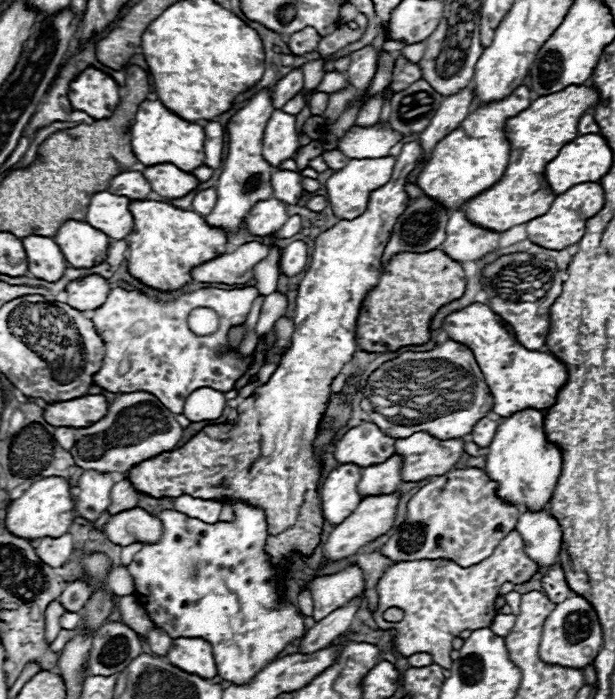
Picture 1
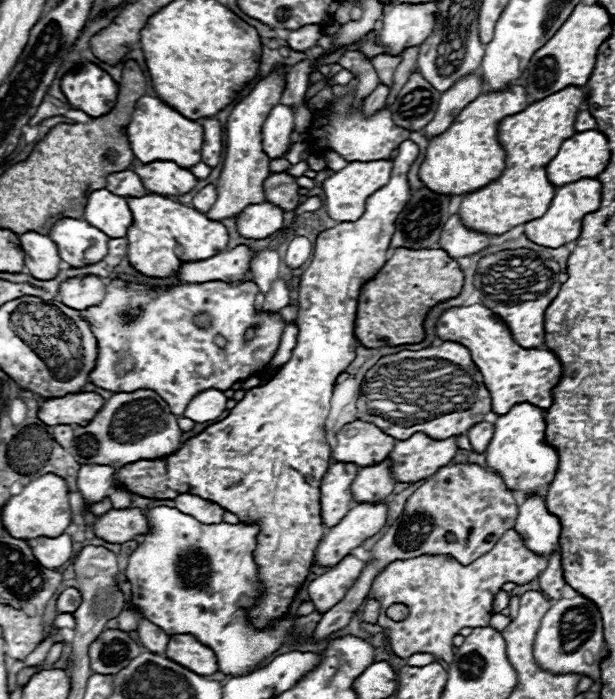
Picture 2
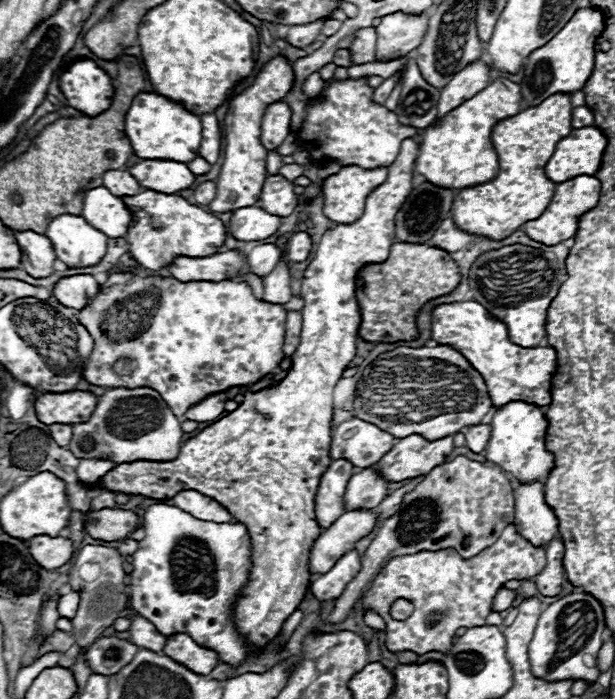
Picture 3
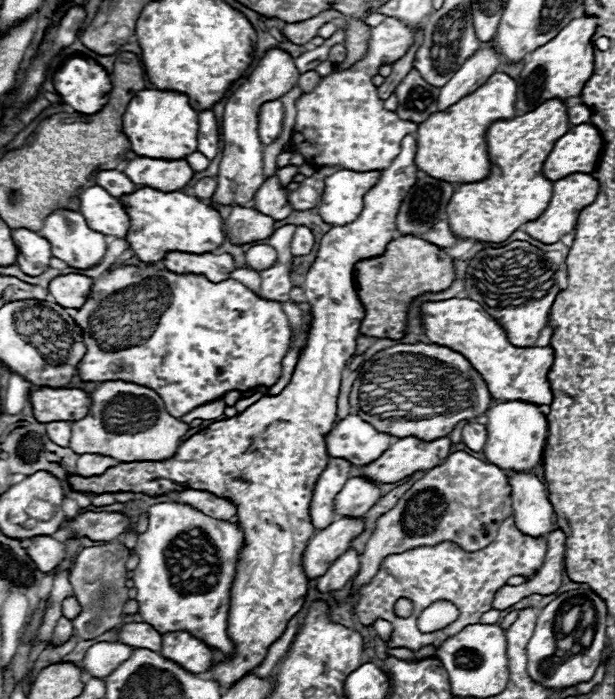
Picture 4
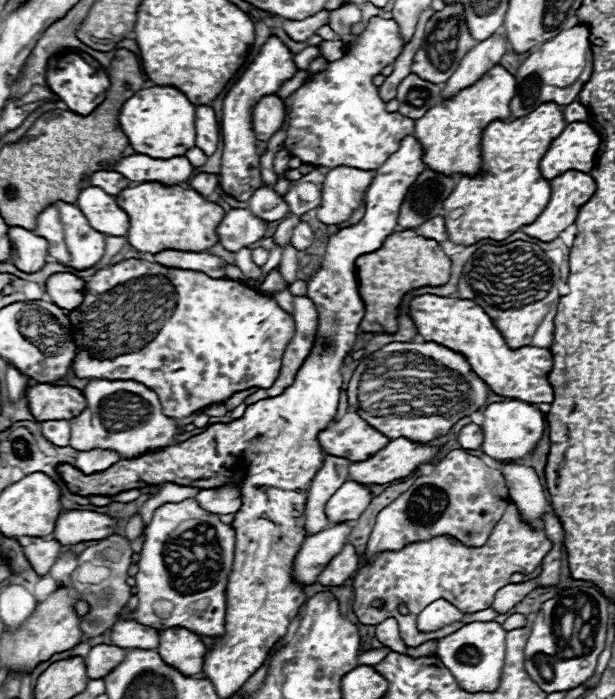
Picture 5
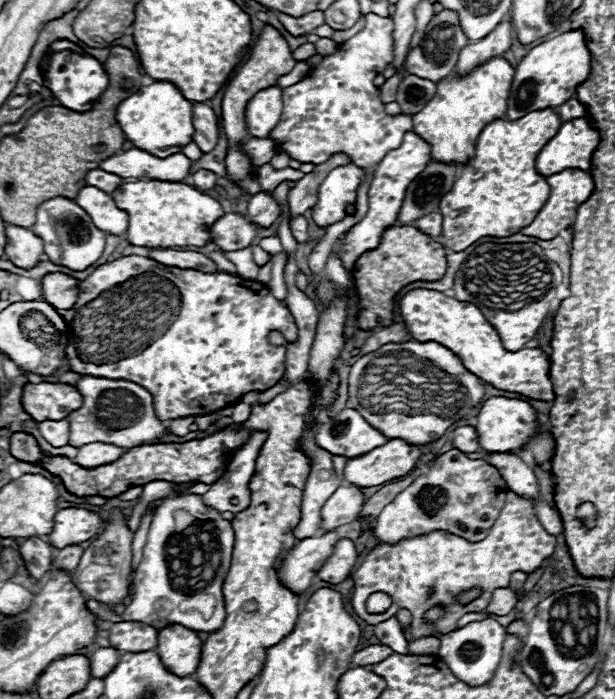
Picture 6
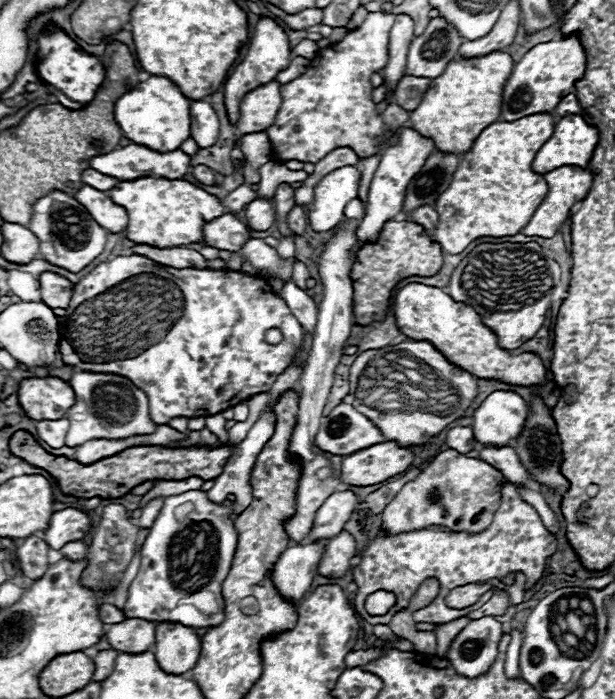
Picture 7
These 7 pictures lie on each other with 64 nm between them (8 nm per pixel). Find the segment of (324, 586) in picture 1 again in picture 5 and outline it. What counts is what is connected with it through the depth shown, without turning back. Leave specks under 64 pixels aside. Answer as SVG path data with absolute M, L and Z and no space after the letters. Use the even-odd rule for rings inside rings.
M346 544L338 556L330 560L324 572L318 576L322 586L342 586L358 570L358 554L352 544Z

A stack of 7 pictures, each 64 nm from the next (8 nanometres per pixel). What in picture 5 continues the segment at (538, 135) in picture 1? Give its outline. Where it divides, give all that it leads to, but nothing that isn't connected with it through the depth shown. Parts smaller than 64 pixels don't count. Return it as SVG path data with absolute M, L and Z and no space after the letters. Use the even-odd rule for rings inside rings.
M556 102L540 104L534 112L516 120L494 120L482 134L482 174L476 178L462 176L456 190L444 202L444 220L450 242L476 244L484 238L506 240L520 230L524 222L532 222L548 204L552 188L542 180L540 158L548 152L554 138L566 128L562 108Z

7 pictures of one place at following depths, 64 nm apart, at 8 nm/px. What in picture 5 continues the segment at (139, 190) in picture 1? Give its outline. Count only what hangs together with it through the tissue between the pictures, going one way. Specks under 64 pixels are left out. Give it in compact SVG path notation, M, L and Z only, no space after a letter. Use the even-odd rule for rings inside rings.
M106 170L94 172L94 174L90 176L90 182L92 182L94 186L100 186L106 194L112 194L112 196L120 194L120 190L124 190L124 188L130 186L130 180L124 178L124 176L118 174L118 172L114 172L114 170L110 170L110 172L106 172Z

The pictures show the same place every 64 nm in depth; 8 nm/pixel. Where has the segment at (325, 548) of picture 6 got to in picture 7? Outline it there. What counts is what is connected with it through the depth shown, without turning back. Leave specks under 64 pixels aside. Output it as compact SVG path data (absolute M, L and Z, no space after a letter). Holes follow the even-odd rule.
M316 540L290 546L282 552L272 570L272 582L284 598L296 602L310 590L324 550L326 540Z

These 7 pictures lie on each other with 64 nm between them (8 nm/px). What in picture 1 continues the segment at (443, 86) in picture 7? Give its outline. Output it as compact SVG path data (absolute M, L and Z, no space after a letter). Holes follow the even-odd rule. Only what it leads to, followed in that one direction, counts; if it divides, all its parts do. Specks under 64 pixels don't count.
M518 86L504 102L500 100L474 108L452 134L436 144L430 162L416 180L420 190L428 194L428 198L432 198L434 202L442 204L446 210L452 210L462 208L468 200L494 186L502 178L510 158L510 142L504 130L506 122L508 118L526 110L530 102L530 88Z

